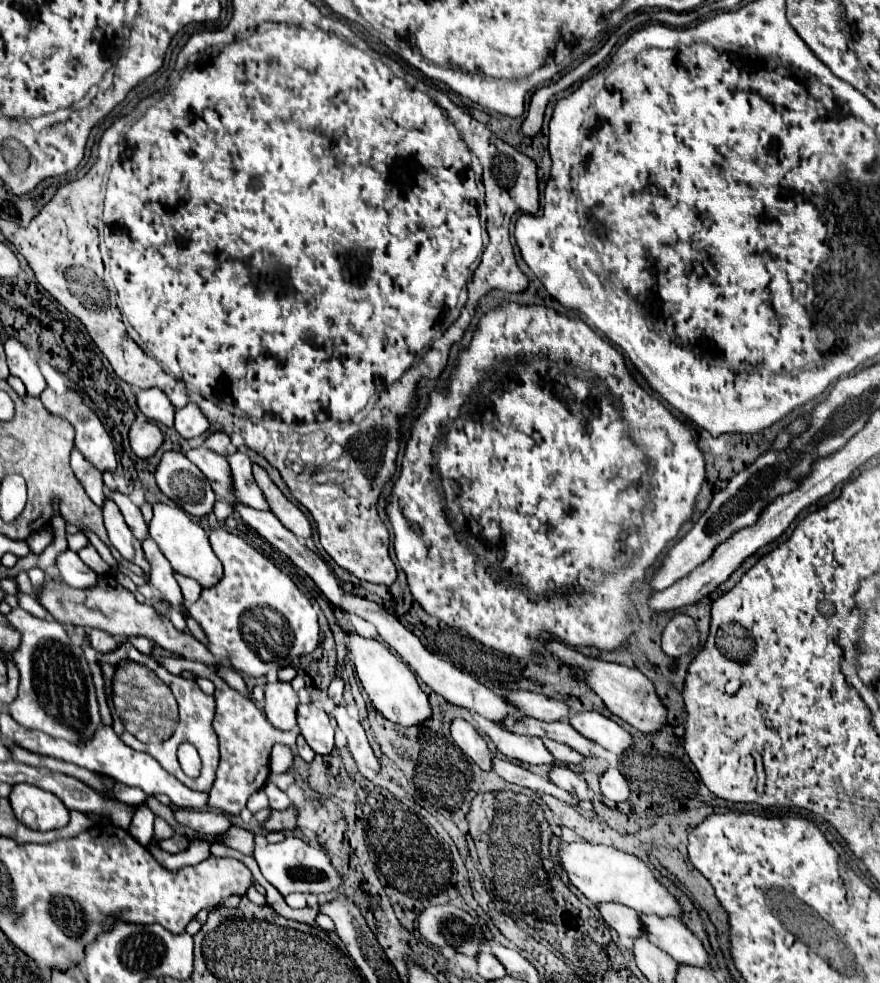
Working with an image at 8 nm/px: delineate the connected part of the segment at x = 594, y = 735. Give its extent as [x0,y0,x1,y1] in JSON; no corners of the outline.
[569,712,635,754]

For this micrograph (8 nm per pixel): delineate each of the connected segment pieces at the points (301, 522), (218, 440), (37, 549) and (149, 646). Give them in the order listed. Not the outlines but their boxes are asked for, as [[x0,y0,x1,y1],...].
[[253,464,311,538],[205,432,237,456],[27,526,53,554],[129,636,155,654]]

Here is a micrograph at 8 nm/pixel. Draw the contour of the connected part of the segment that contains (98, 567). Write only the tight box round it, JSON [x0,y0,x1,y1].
[79,546,111,574]

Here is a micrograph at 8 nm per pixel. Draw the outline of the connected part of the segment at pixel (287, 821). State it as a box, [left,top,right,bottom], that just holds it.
[259,804,299,832]

